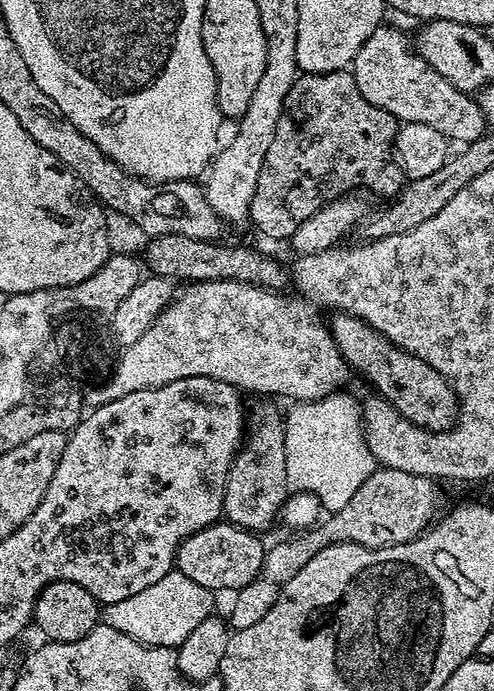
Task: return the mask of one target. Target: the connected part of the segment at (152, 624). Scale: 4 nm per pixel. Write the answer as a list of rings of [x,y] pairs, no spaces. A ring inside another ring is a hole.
[[[173,570],[166,574],[166,578],[154,582],[154,586],[146,586],[146,590],[139,594],[122,598],[122,602],[117,604],[103,605],[102,620],[114,630],[134,638],[134,642],[177,649],[199,624],[213,615],[215,599],[217,597],[211,588],[198,586],[198,582],[186,578],[186,574]]]

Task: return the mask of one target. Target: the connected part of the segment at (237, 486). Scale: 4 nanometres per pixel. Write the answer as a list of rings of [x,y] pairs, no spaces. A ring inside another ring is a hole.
[[[272,398],[257,399],[247,417],[247,432],[236,453],[224,483],[224,511],[227,523],[245,528],[247,532],[264,534],[283,513],[290,489],[286,478],[286,446],[284,445],[284,416],[276,409]]]

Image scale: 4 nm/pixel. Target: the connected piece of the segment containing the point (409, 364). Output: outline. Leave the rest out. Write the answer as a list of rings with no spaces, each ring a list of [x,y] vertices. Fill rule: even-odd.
[[[333,311],[330,316],[332,337],[338,346],[340,356],[376,387],[379,399],[390,402],[402,418],[406,418],[414,426],[425,428],[431,432],[448,432],[456,425],[460,417],[460,404],[456,401],[456,392],[422,358],[394,346],[381,332],[370,327],[364,320],[351,316],[349,312]]]

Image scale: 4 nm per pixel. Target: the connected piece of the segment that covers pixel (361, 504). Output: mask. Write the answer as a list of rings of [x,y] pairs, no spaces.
[[[383,466],[358,486],[358,491],[342,510],[325,515],[315,526],[301,531],[292,541],[280,540],[264,553],[264,565],[260,576],[277,586],[290,582],[318,550],[331,544],[357,544],[363,548],[389,548],[423,537],[437,519],[440,508],[439,483],[431,476],[406,474],[406,470],[394,470]]]

